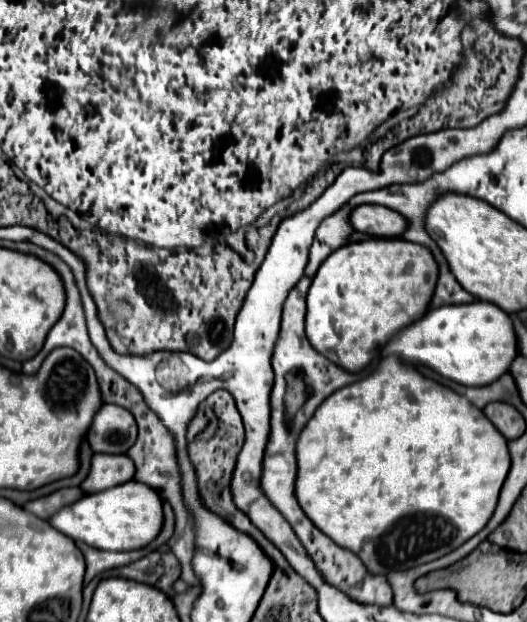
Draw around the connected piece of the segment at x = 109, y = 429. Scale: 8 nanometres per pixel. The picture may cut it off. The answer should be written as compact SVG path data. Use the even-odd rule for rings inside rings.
M105 405L93 419L87 441L95 453L127 453L137 439L137 423L131 411L117 405Z

